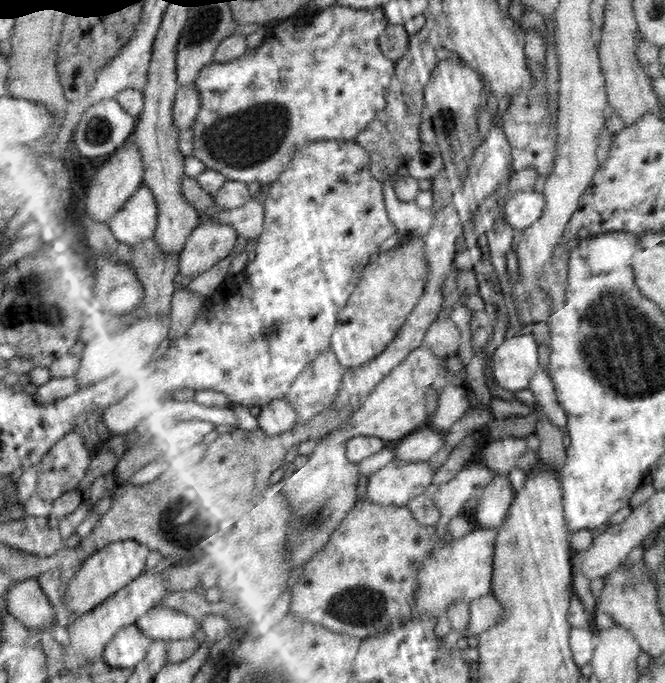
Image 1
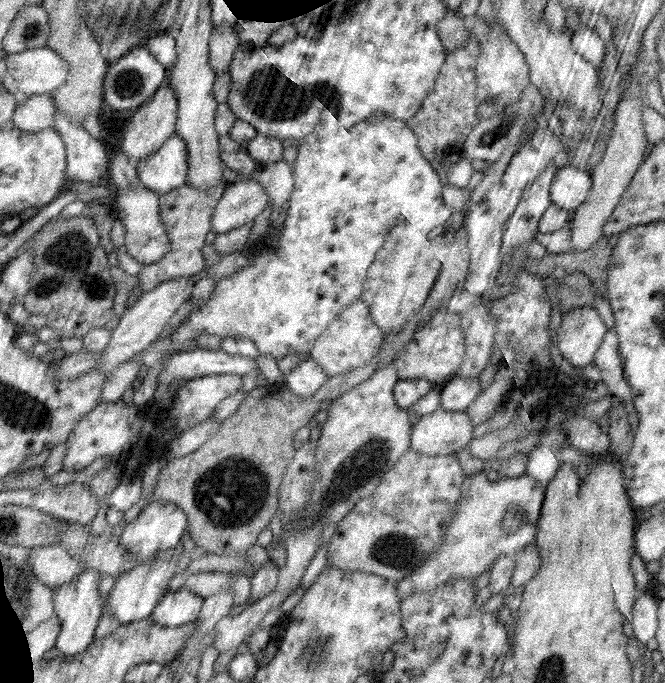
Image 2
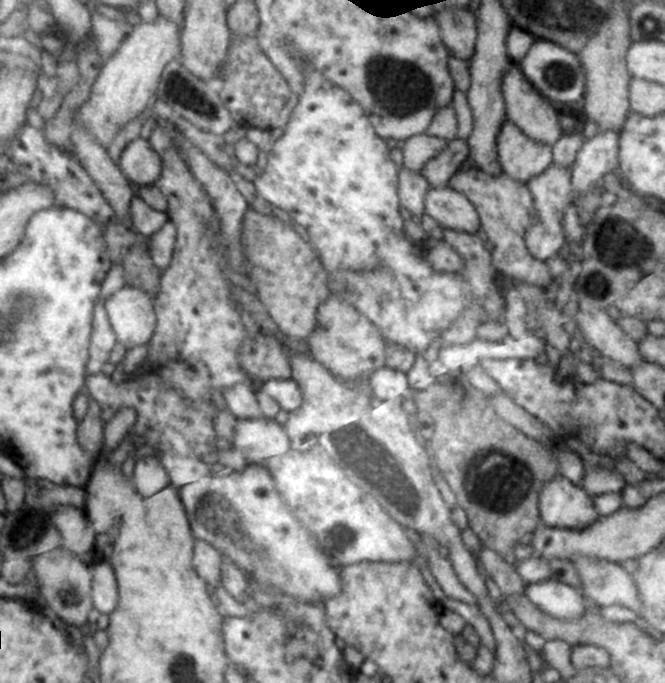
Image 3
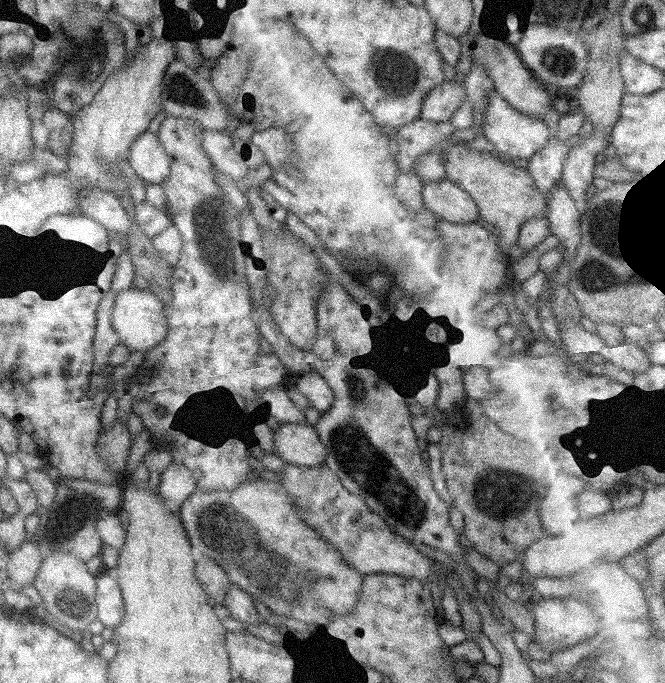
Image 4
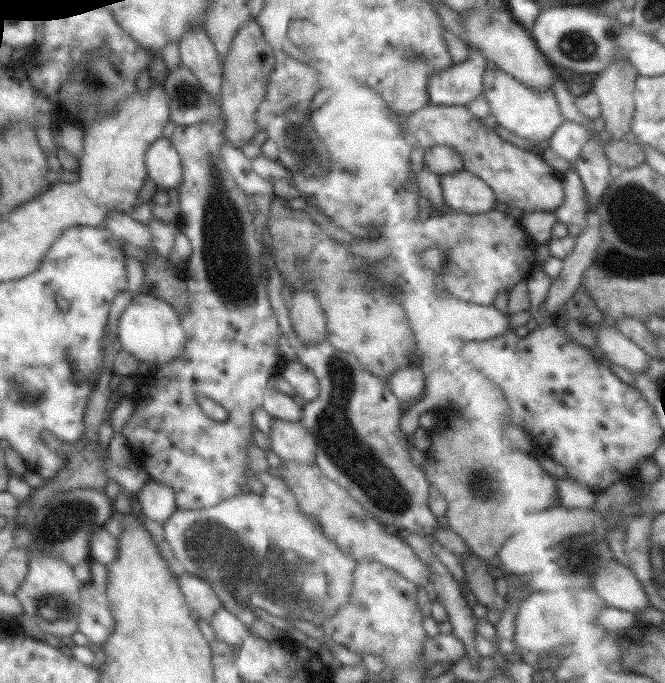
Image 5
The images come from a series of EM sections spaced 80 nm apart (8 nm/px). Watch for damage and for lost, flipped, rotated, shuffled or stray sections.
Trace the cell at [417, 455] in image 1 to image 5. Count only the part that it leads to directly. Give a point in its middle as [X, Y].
[277, 405]

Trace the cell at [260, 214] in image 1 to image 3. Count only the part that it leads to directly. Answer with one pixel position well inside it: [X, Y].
[413, 187]

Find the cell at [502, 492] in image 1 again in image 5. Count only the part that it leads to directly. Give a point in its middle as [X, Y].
[158, 500]

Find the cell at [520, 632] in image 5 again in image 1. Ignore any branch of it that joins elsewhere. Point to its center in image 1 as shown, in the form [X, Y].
[128, 646]

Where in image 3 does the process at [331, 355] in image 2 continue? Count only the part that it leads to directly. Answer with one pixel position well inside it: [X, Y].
[348, 344]

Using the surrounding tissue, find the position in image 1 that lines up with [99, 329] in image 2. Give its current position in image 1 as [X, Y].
[61, 362]

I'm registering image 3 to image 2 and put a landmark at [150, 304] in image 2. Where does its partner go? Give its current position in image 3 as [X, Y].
[542, 299]

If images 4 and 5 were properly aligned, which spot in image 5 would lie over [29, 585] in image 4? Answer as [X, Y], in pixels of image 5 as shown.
[13, 597]

